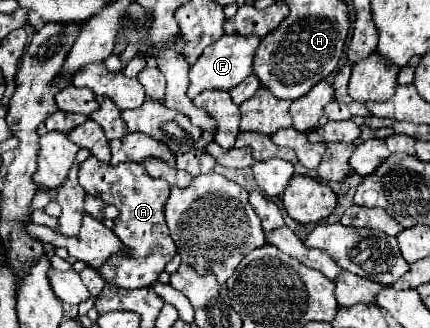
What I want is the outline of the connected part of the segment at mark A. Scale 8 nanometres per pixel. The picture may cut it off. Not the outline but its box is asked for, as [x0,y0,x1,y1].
[78,156,176,288]

